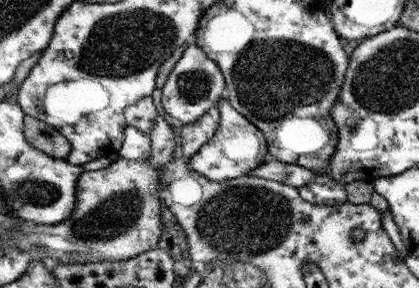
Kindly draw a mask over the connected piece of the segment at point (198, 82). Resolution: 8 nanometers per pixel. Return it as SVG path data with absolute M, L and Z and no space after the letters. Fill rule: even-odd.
M191 41L158 93L163 110L183 124L195 123L219 103L226 92L226 79L219 63L209 58L205 50Z

